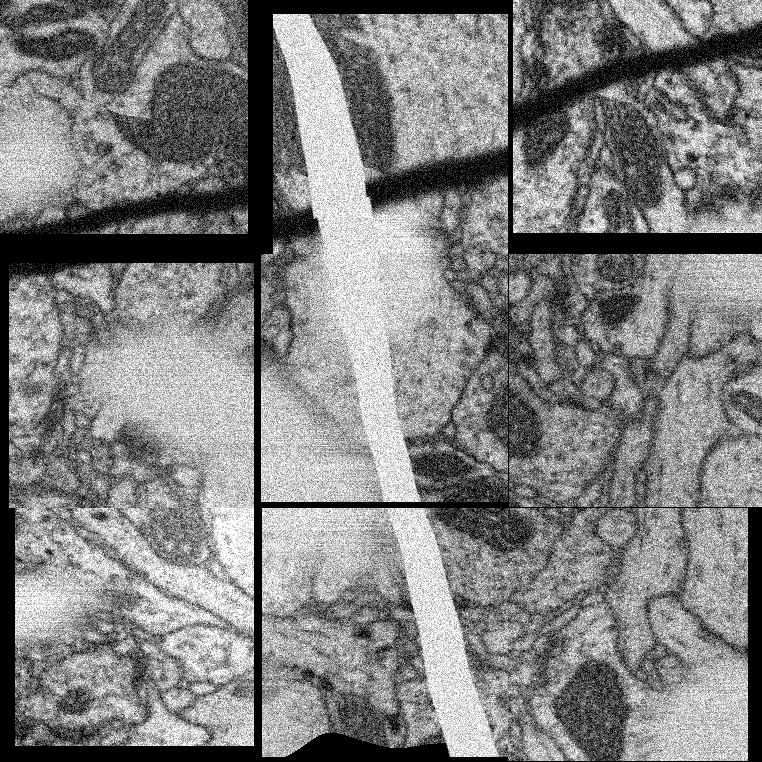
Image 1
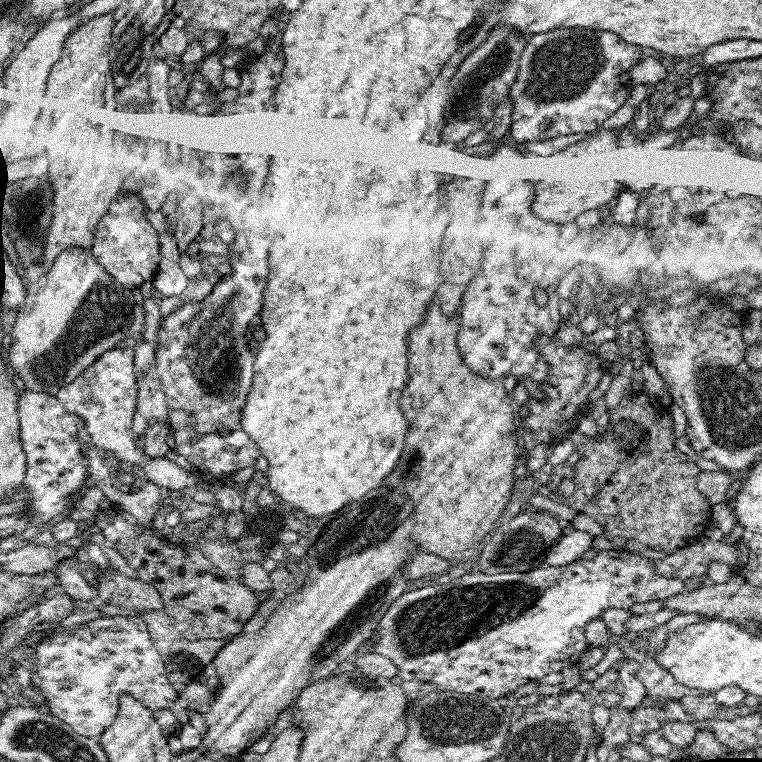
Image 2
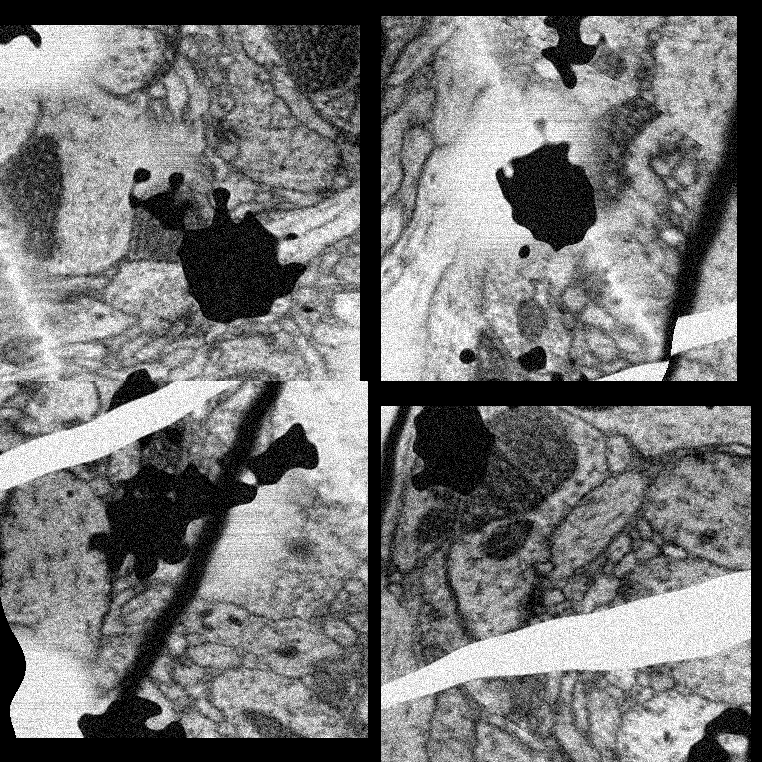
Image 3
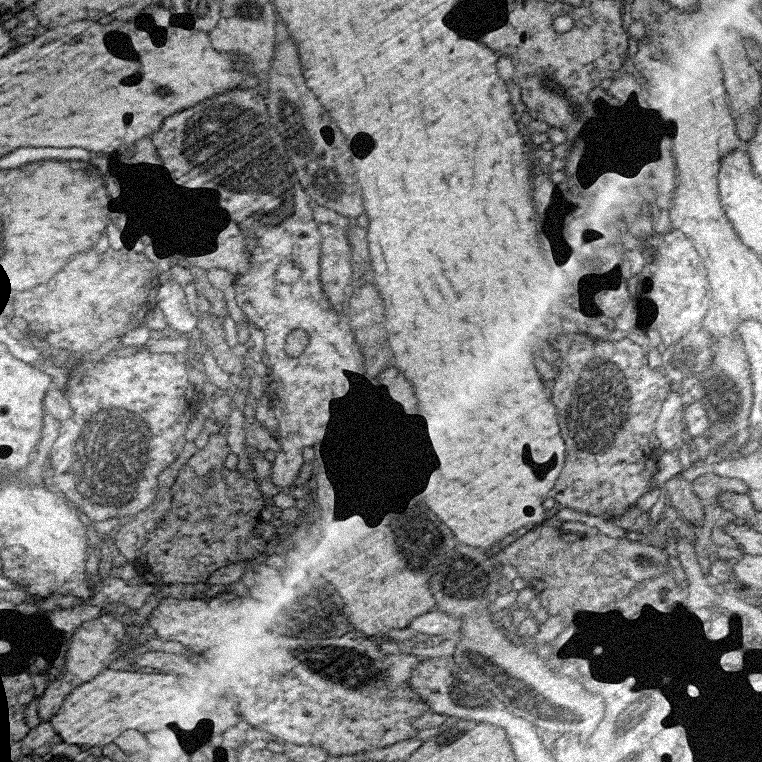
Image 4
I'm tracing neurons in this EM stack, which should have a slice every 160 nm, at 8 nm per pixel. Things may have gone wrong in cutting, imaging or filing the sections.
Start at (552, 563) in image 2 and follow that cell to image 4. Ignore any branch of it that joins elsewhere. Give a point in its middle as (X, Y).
(263, 581)

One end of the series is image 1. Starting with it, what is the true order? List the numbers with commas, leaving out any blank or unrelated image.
1, 3, 4, 2

